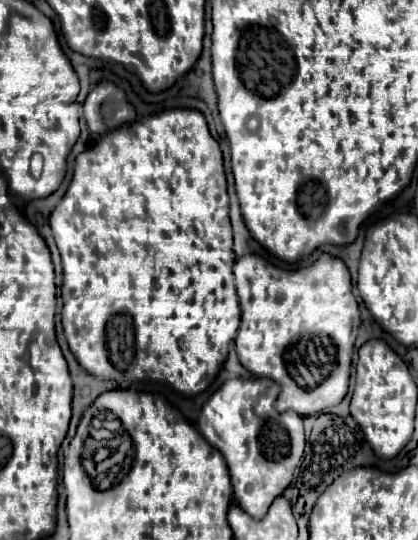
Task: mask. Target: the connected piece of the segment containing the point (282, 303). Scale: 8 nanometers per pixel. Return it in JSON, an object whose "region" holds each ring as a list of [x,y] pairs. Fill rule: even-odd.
{"region":[[[323,253],[313,265],[297,269],[297,271],[285,271],[271,263],[267,263],[261,255],[243,255],[233,265],[235,273],[235,285],[241,305],[241,325],[235,337],[235,351],[241,361],[241,365],[251,371],[257,377],[269,377],[279,383],[279,399],[275,403],[275,409],[279,413],[295,411],[301,417],[321,413],[327,407],[337,405],[345,395],[349,387],[349,375],[351,375],[351,357],[353,357],[353,343],[357,337],[357,329],[361,325],[359,305],[351,291],[351,277],[345,267],[345,263],[337,257],[331,257],[329,253]],[[303,335],[329,335],[331,341],[337,345],[337,365],[331,371],[329,379],[325,379],[315,389],[301,389],[291,375],[287,373],[287,367],[283,363],[283,353],[289,345],[293,345]]]}

